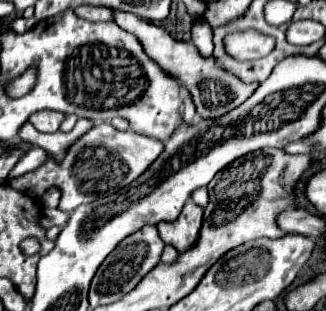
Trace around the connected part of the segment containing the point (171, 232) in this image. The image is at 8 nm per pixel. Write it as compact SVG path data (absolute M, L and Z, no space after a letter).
M189 200L177 220L161 222L157 224L157 230L165 244L175 246L177 250L187 250L197 240L201 220L203 220L203 208Z

